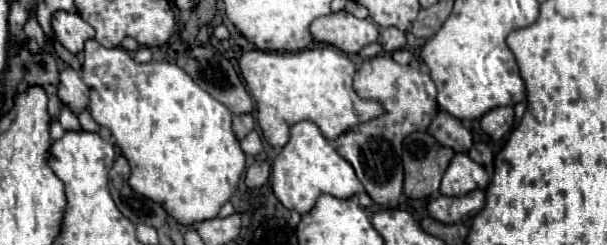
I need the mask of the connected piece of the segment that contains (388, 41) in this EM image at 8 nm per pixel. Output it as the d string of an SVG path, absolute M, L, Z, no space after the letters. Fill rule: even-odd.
M389 26L389 28L383 28L383 30L381 30L381 44L383 44L383 50L395 52L395 50L405 48L407 36L405 36L405 32L401 32L399 28Z

